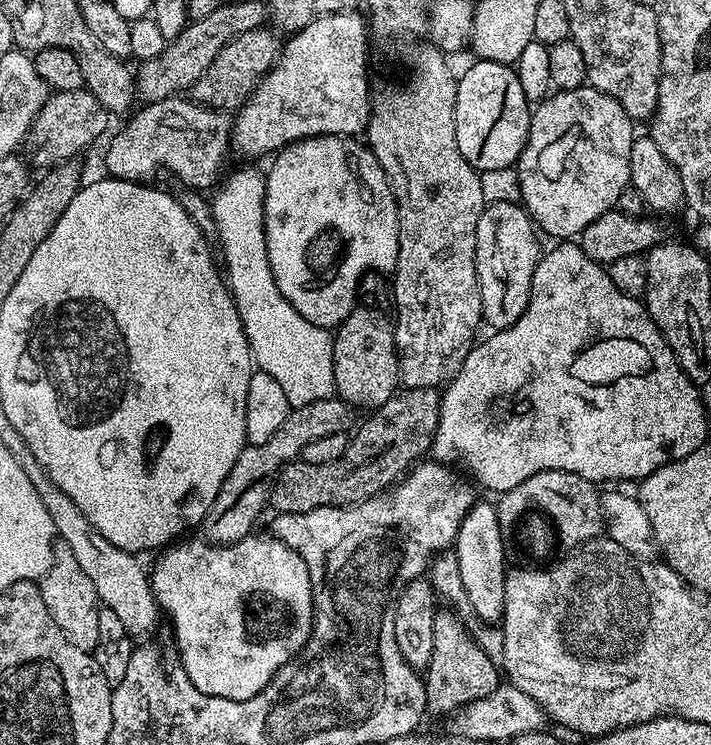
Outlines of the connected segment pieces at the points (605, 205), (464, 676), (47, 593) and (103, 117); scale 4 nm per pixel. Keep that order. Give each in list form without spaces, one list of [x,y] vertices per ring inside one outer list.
[[[591,86],[575,88],[569,92],[557,91],[535,105],[528,140],[518,161],[521,196],[519,199],[531,216],[533,225],[543,235],[545,232],[548,236],[557,236],[557,241],[571,241],[579,237],[580,233],[586,230],[586,226],[590,226],[590,222],[613,211],[619,205],[620,196],[630,187],[632,178],[632,128],[634,122],[626,114],[626,110],[622,110],[622,106],[618,106],[614,98]]]
[[[437,611],[434,618],[434,654],[431,664],[423,677],[424,688],[428,692],[428,706],[434,713],[448,712],[454,714],[465,708],[478,698],[486,698],[486,694],[494,694],[494,690],[502,683],[502,672],[488,652],[464,629],[464,624],[452,612]]]
[[[63,542],[54,548],[54,559],[50,570],[39,581],[42,599],[46,602],[46,610],[50,610],[50,618],[58,622],[58,626],[83,652],[92,652],[98,642],[98,614],[101,610],[100,599],[96,597],[94,582],[86,578],[82,566],[74,558],[74,554]]]
[[[87,90],[56,92],[44,104],[43,109],[36,116],[35,123],[32,124],[31,131],[28,132],[26,149],[28,148],[29,157],[27,156],[27,159],[33,165],[36,163],[40,170],[75,161],[79,152],[86,151],[111,126],[112,120],[114,120],[113,113],[109,112],[108,107],[92,92]]]

